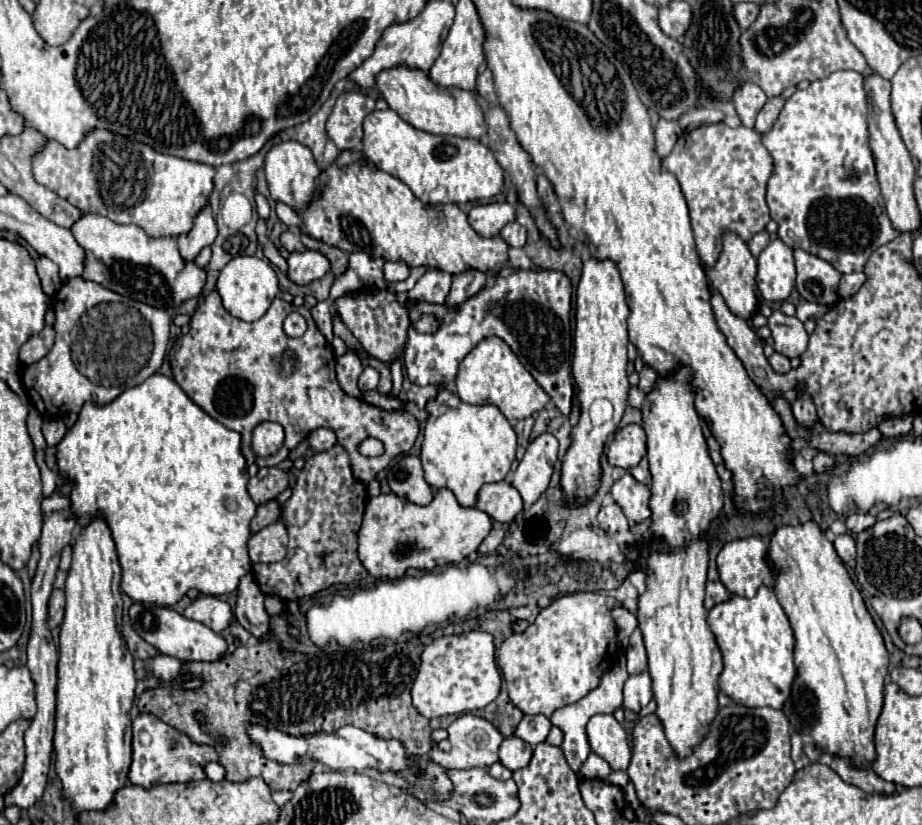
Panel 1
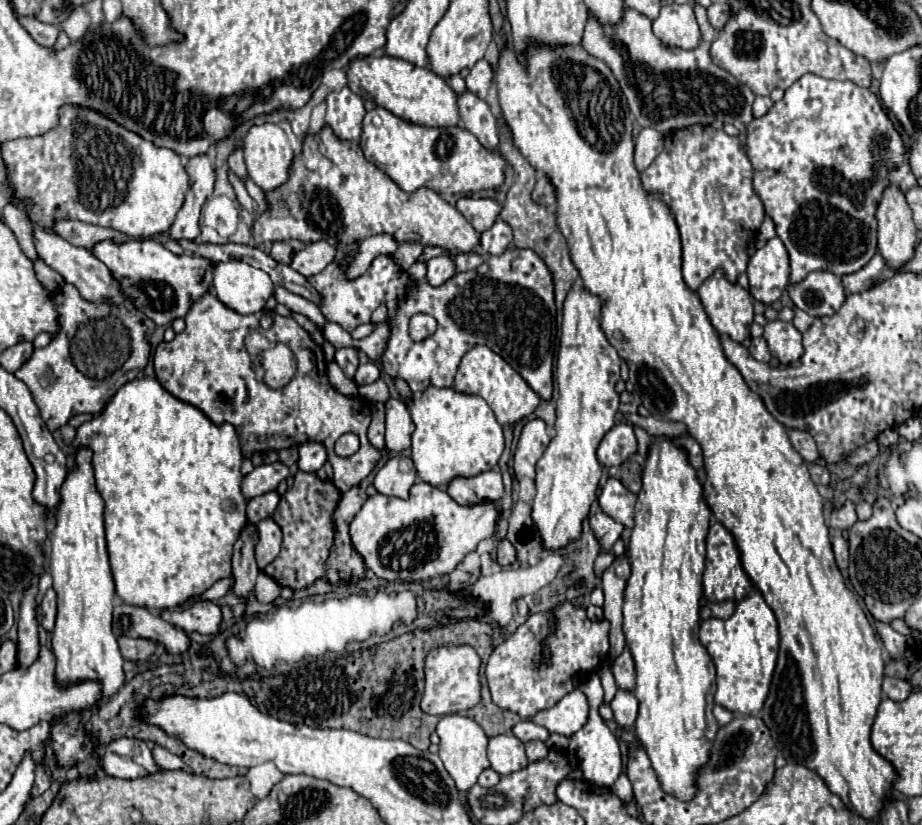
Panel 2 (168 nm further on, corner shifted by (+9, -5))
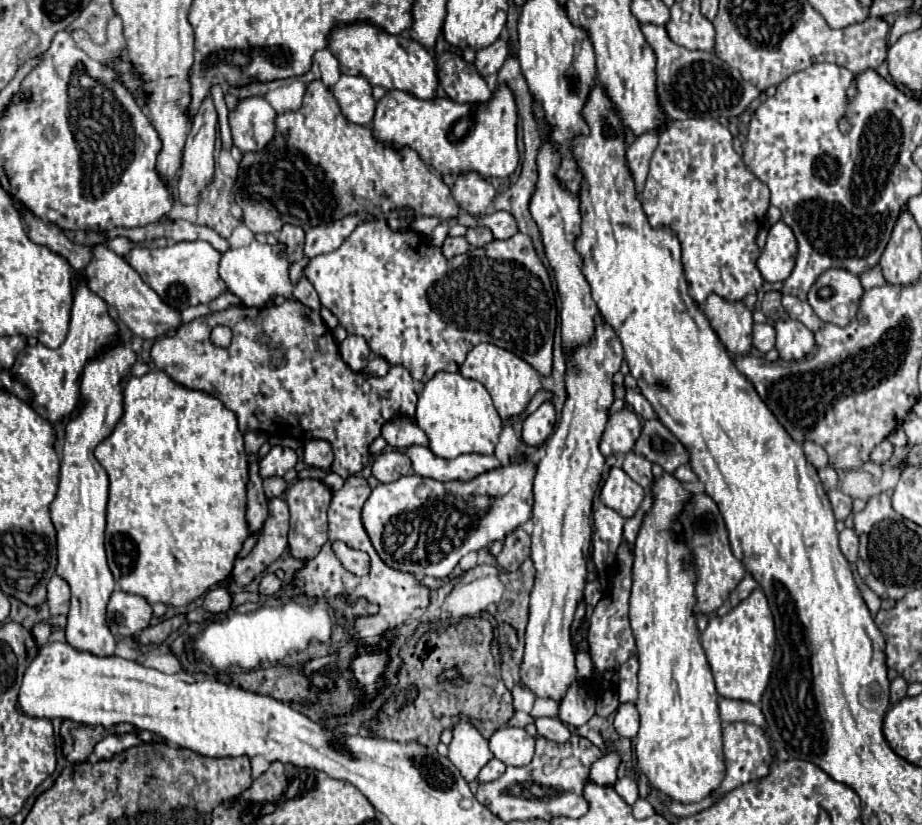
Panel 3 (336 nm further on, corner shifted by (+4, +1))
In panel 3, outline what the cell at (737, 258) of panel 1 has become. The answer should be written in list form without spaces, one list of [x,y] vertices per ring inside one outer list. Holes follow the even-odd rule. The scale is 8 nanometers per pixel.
[[[709,294],[707,304],[703,304],[703,312],[731,354],[739,356],[751,350],[753,312],[741,300],[729,302],[719,294]]]

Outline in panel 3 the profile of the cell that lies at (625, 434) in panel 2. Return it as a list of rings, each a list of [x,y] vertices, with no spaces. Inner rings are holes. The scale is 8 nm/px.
[[[623,408],[621,412],[613,412],[605,426],[599,450],[603,456],[619,456],[633,450],[637,438],[641,434],[641,424],[633,410]]]

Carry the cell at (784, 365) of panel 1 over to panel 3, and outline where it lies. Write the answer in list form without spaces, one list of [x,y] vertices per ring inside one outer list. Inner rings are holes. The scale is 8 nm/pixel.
[[[753,324],[753,346],[767,354],[775,346],[775,328],[771,324]]]

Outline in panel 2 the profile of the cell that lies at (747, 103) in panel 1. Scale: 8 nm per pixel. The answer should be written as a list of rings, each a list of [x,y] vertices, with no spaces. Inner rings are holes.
[[[692,2],[692,6],[694,12],[698,12],[698,24],[702,30],[702,42],[696,50],[666,46],[654,36],[652,22],[630,8],[624,10],[622,20],[614,26],[600,26],[594,18],[588,18],[582,48],[612,68],[628,100],[628,108],[642,128],[654,128],[668,134],[692,124],[710,124],[720,120],[724,124],[734,124],[744,132],[754,118],[752,104],[756,96],[748,86],[740,84],[734,76],[712,62],[708,48],[716,30],[708,24],[706,8],[696,2]]]

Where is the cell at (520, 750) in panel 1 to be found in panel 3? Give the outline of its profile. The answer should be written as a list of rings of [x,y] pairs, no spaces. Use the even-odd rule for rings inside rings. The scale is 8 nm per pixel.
[[[501,726],[491,738],[489,748],[497,760],[507,766],[525,766],[533,758],[535,740],[523,730],[515,726]]]

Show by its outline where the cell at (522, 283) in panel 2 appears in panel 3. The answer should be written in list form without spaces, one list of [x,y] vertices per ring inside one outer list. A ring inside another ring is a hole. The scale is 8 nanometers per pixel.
[[[369,220],[369,222],[361,222],[353,234],[341,244],[341,248],[337,248],[335,252],[331,254],[323,254],[323,256],[317,256],[313,258],[305,270],[303,270],[303,276],[313,284],[313,288],[317,290],[319,294],[319,300],[321,304],[331,310],[331,314],[339,320],[339,326],[343,326],[349,334],[357,334],[357,336],[363,336],[371,350],[385,358],[389,364],[401,364],[405,366],[411,376],[419,382],[429,382],[437,372],[459,372],[459,368],[463,366],[465,362],[465,356],[469,354],[469,350],[479,344],[479,342],[489,342],[489,344],[495,344],[495,346],[501,346],[509,352],[513,352],[515,356],[523,358],[527,364],[531,364],[541,376],[551,376],[551,368],[553,368],[553,336],[555,336],[555,320],[557,320],[557,308],[555,308],[555,294],[553,294],[553,288],[551,288],[551,278],[549,278],[549,272],[547,268],[543,266],[543,262],[539,260],[535,248],[533,248],[533,242],[527,234],[521,234],[517,232],[513,238],[509,240],[493,240],[489,246],[483,246],[483,248],[469,248],[469,252],[457,256],[457,258],[451,258],[447,262],[447,258],[441,254],[441,248],[433,248],[429,242],[425,242],[427,238],[421,236],[421,234],[415,234],[411,230],[407,232],[393,232],[385,220]]]

